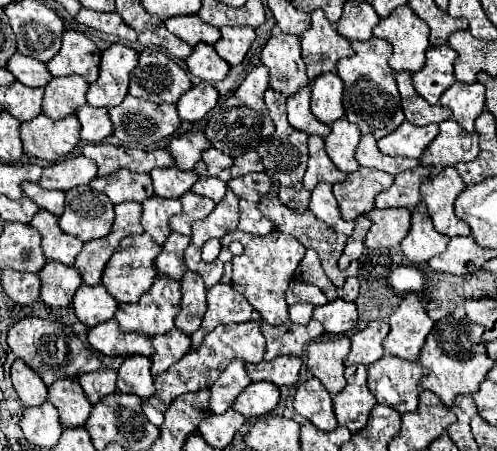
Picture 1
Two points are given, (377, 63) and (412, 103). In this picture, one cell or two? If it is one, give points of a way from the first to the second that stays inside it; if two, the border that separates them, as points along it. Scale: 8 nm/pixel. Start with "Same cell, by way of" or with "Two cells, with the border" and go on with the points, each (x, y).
Two cells, with the border (395, 73), (396, 84), (401, 96), (401, 105), (402, 110), (404, 111), (405, 121)

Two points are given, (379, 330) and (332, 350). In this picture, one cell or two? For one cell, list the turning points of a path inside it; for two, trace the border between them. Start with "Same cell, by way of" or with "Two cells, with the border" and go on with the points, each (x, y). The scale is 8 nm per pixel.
Two cells, with the border (345, 367), (345, 359), (346, 356), (349, 354), (351, 348), (350, 339)

